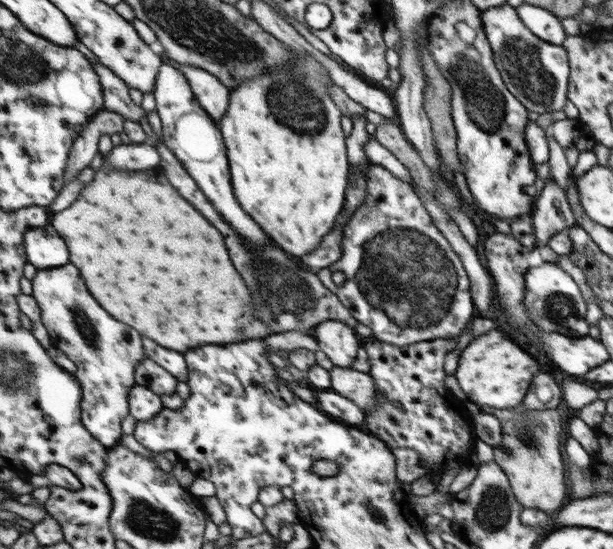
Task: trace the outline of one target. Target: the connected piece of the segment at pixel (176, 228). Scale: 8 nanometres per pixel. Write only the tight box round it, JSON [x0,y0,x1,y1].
[52,163,272,352]

